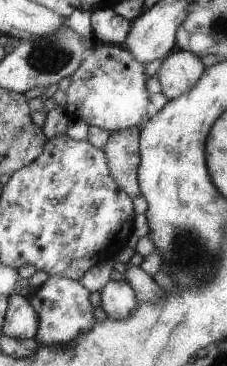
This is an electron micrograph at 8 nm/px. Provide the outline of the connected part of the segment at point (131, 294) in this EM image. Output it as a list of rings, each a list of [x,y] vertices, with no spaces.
[[[109,281],[101,291],[102,308],[116,320],[124,320],[140,306],[136,289],[127,281]]]

